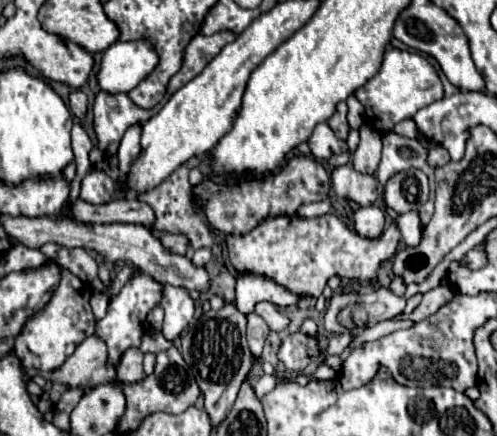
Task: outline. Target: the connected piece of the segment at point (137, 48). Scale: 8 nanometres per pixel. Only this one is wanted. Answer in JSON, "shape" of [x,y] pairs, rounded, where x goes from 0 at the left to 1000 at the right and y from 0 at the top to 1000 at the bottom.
{"shape":[[[302,92],[229,96],[205,128],[197,197],[213,211],[262,211],[318,151],[318,124]]]}

